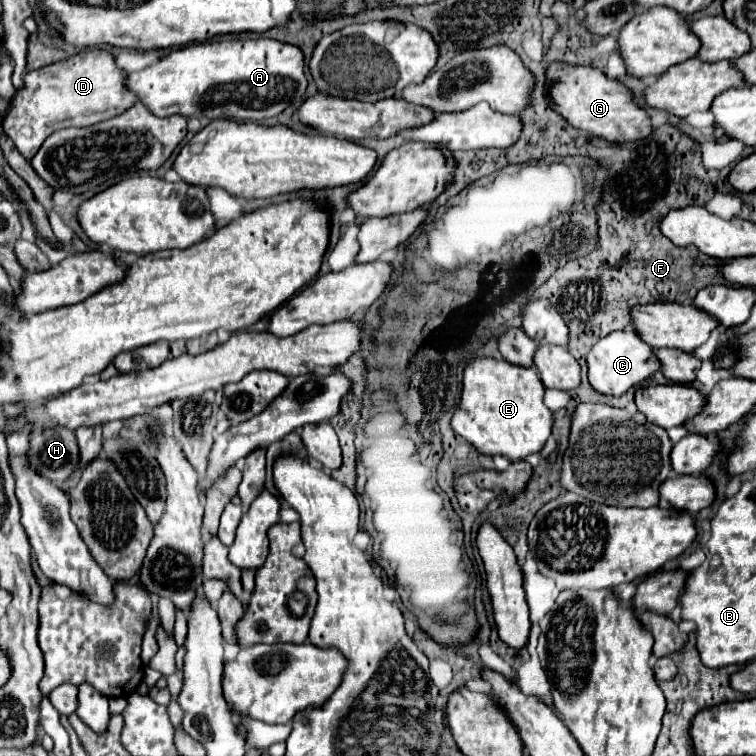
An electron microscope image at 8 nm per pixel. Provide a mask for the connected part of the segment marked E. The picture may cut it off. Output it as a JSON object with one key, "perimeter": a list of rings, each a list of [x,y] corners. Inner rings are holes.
{"perimeter":[[[474,358],[464,370],[460,406],[452,428],[480,454],[506,456],[512,462],[526,460],[544,448],[552,434],[552,412],[544,404],[544,384],[536,368],[514,366],[502,358]]]}

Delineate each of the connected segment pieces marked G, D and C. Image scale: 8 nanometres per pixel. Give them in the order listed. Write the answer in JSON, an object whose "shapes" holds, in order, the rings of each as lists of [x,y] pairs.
{"shapes":[[[[550,64],[548,78],[550,104],[572,126],[588,130],[610,142],[636,142],[648,138],[654,132],[648,112],[636,104],[632,90],[626,88],[620,80],[608,78],[602,70],[594,66]]],[[[84,48],[66,60],[26,72],[24,86],[16,90],[12,106],[2,120],[4,132],[12,138],[20,154],[26,160],[32,160],[50,132],[70,126],[92,126],[134,106],[138,96],[126,86],[126,76],[128,74],[116,64],[112,52],[106,48]]],[[[632,328],[610,332],[602,340],[598,340],[598,344],[594,344],[594,348],[588,352],[586,362],[588,362],[590,384],[598,392],[612,396],[622,396],[628,388],[636,386],[640,380],[646,380],[660,370],[660,360],[656,358],[654,350]]]]}

